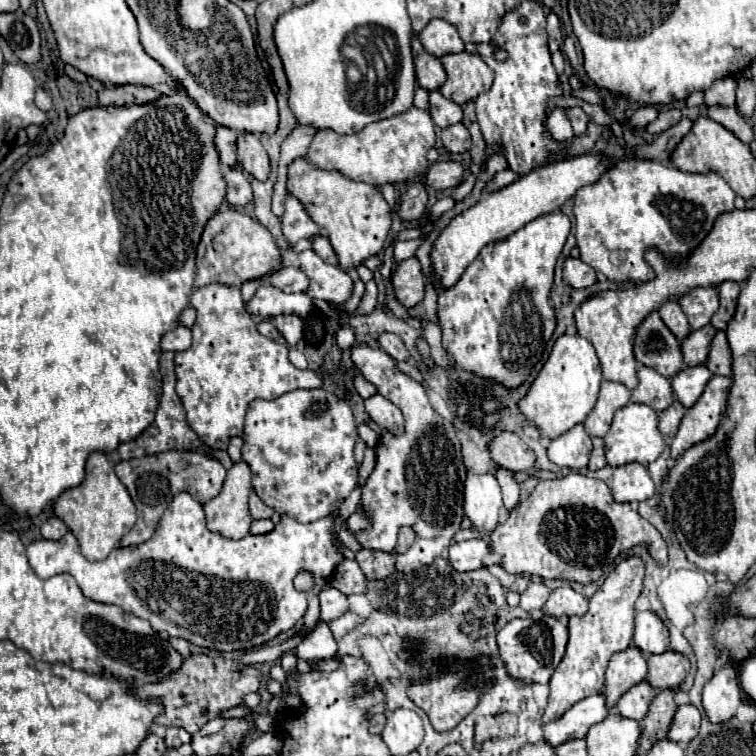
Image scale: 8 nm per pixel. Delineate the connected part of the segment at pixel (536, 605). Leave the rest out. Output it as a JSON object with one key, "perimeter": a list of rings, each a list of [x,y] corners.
{"perimeter":[[[533,582],[523,594],[521,594],[521,608],[527,610],[529,614],[535,614],[537,610],[543,608],[543,604],[547,602],[549,598],[549,588],[543,584],[543,582]]]}

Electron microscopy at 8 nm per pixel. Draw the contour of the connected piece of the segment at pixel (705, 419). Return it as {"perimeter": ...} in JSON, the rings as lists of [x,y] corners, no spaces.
{"perimeter":[[[713,376],[705,392],[701,394],[701,398],[695,402],[695,406],[687,410],[683,422],[679,424],[679,432],[671,444],[673,460],[679,458],[687,448],[715,434],[727,410],[727,396],[729,396],[731,382],[733,382],[731,378]]]}

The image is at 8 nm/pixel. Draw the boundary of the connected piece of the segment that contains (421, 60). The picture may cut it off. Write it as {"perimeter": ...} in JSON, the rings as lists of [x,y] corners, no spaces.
{"perimeter":[[[417,36],[413,38],[413,60],[415,60],[415,76],[417,76],[417,86],[425,88],[427,92],[439,90],[443,86],[443,82],[447,80],[445,70],[441,66],[441,60],[427,54],[421,46],[421,42],[417,40]]]}

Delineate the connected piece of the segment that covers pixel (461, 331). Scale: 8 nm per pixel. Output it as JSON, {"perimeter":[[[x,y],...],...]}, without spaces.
{"perimeter":[[[543,214],[527,226],[519,228],[515,234],[487,244],[465,268],[455,286],[439,286],[437,318],[443,330],[443,348],[461,370],[501,384],[507,390],[519,388],[529,378],[531,368],[541,362],[545,346],[549,344],[557,326],[555,308],[551,308],[549,302],[549,292],[553,286],[553,270],[569,236],[569,230],[571,222],[565,214]]]}

